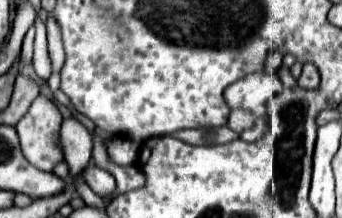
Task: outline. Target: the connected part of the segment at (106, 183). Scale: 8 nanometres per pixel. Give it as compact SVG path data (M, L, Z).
M88 166L82 174L82 178L86 180L86 184L100 196L100 198L108 198L114 194L116 190L116 180L110 172L102 170L102 168L94 168L94 166Z

